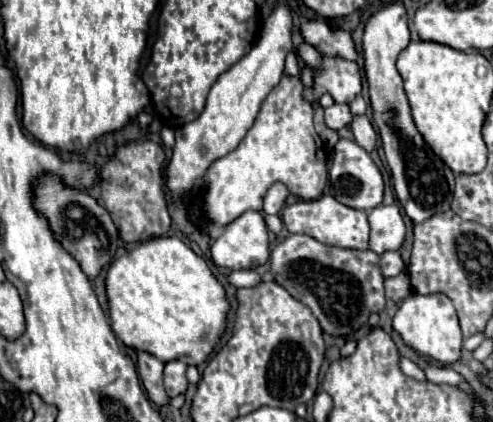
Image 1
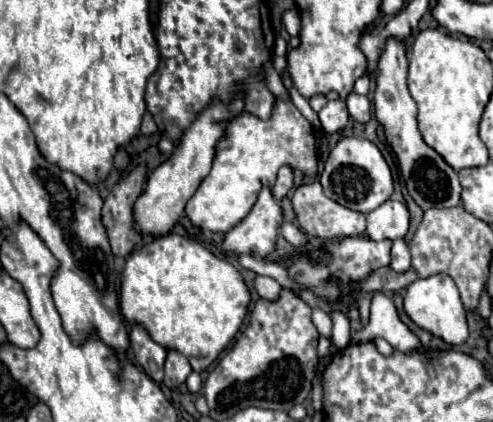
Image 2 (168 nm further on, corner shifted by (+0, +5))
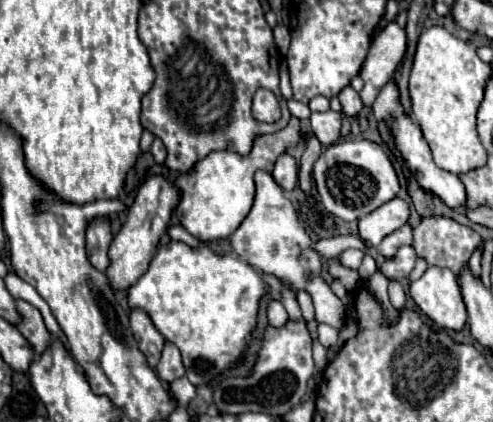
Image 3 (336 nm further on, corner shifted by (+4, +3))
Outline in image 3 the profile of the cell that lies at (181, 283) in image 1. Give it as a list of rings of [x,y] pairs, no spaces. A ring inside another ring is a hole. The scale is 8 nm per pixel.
[[[167,242],[159,246],[157,254],[153,256],[149,270],[129,288],[127,298],[131,308],[145,308],[151,316],[155,328],[165,336],[165,340],[177,344],[177,348],[183,354],[183,364],[187,368],[187,378],[193,386],[205,386],[215,376],[223,374],[225,370],[237,366],[241,362],[241,356],[249,348],[251,332],[257,326],[257,314],[259,314],[259,302],[261,298],[269,294],[267,282],[261,278],[261,274],[241,262],[237,256],[217,254],[209,246],[191,248],[183,242]]]

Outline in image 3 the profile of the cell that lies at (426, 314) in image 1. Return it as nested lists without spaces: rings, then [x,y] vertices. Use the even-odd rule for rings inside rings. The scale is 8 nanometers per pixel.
[[[429,266],[425,274],[411,282],[411,296],[437,326],[461,330],[467,322],[467,308],[451,270]]]

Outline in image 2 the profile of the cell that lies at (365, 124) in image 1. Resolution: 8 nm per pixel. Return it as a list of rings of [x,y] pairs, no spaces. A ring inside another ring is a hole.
[[[351,92],[347,96],[347,108],[349,108],[349,114],[355,122],[361,122],[361,124],[367,124],[369,118],[371,118],[371,104],[367,100],[367,96],[359,96],[355,92]]]

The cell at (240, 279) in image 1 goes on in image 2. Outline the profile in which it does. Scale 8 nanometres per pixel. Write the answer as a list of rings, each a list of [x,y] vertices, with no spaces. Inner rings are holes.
[[[255,276],[253,286],[255,286],[257,294],[259,294],[261,298],[267,298],[267,300],[277,300],[279,290],[281,290],[279,282],[275,282],[275,280],[269,278],[269,276]]]

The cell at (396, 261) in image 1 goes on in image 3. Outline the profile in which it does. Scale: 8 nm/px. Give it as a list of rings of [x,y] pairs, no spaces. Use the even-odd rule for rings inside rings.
[[[401,246],[393,258],[385,260],[379,266],[379,272],[383,276],[387,276],[389,280],[401,280],[401,278],[407,278],[411,274],[415,262],[417,262],[417,254],[415,254],[413,246]]]

